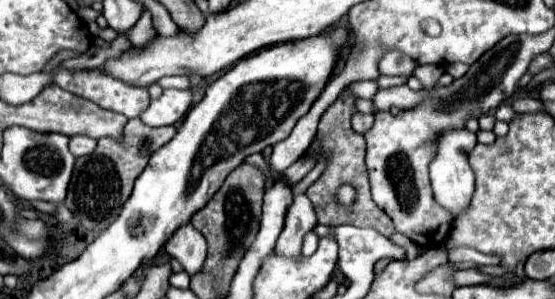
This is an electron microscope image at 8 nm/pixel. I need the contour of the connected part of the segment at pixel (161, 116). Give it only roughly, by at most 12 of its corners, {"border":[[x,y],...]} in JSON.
{"border":[[166,89],[140,119],[150,127],[178,123],[192,91]]}

